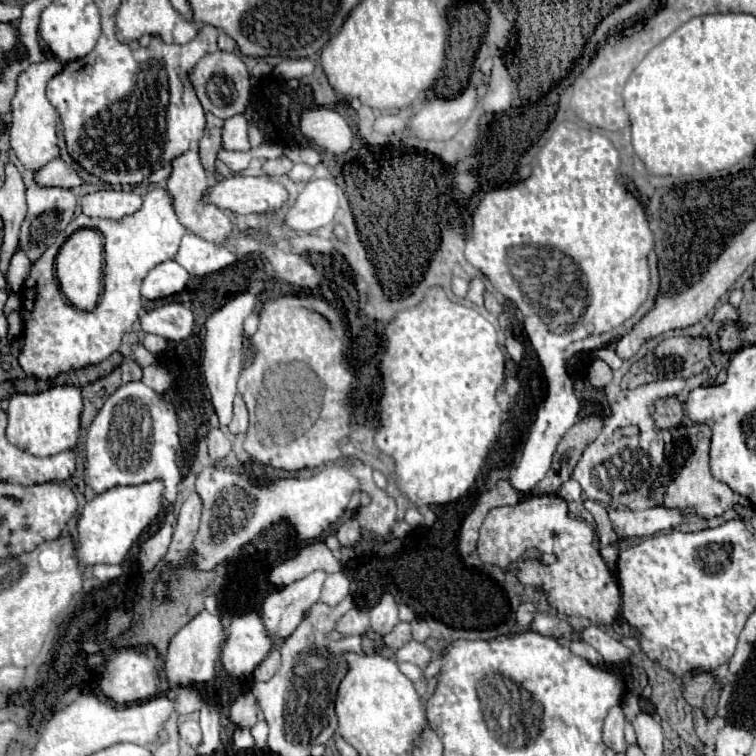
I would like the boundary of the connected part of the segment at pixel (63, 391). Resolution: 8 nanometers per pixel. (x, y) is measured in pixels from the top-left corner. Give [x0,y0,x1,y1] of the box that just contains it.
[7,385,83,457]

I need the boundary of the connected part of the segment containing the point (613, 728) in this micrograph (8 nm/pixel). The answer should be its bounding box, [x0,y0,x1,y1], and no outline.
[603,707,627,753]

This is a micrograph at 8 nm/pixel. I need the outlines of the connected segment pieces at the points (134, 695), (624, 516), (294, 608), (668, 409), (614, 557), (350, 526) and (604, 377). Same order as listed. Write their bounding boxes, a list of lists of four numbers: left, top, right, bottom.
[[99,647,157,705],[609,507,687,543],[263,571,325,649],[655,399,685,429],[601,545,619,573],[337,517,361,547],[589,359,611,387]]

